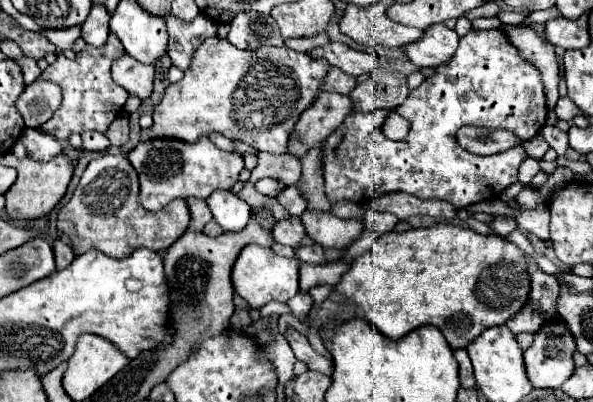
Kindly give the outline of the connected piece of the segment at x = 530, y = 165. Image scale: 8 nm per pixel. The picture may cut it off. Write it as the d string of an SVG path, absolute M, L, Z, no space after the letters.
M526 159L522 165L520 165L520 181L524 185L530 185L532 183L532 177L540 171L540 165L536 159Z

